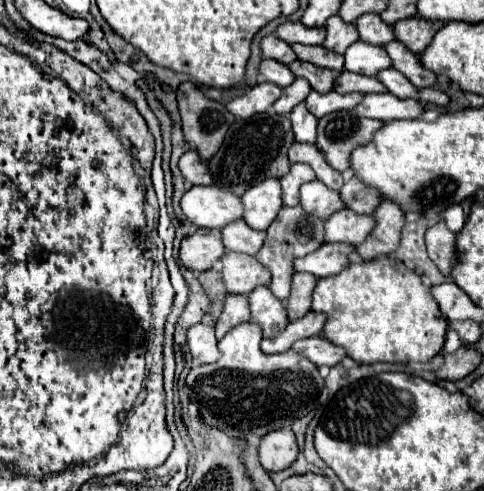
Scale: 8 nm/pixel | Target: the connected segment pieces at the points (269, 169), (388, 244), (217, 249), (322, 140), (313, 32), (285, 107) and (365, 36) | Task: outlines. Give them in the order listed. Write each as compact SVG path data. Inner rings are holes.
M256 114L248 120L236 120L226 134L226 140L218 154L210 160L210 170L214 174L214 182L220 188L226 188L238 196L242 196L254 184L274 176L282 178L290 170L288 148L294 144L294 132L288 116L276 114Z
M382 200L372 216L376 218L376 226L370 236L356 248L364 260L390 256L398 248L400 232L404 228L404 210L392 200Z
M200 228L192 236L184 238L180 248L180 260L196 272L210 270L212 264L220 260L222 254L224 254L222 232L208 228Z
M338 110L318 120L316 146L322 150L332 168L344 172L350 168L352 150L368 144L374 132L382 126L382 120L368 120L352 116L352 110Z
M284 22L284 24L278 26L276 36L282 38L284 42L288 42L288 44L300 42L300 44L316 46L316 44L324 42L326 30L324 28L308 28L302 22Z
M296 78L288 88L284 88L282 96L276 100L276 104L274 104L276 114L290 114L290 110L292 110L296 104L300 104L300 102L306 100L306 96L310 94L310 90L312 90L312 88L310 88L308 80Z
M364 14L360 16L360 20L356 20L356 26L360 32L360 40L368 44L388 44L388 42L374 42L374 40L394 40L392 26L384 24L380 14Z

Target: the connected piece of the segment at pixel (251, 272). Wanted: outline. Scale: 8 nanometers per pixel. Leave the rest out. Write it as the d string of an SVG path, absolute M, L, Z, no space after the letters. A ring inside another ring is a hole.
M228 252L222 256L222 276L230 294L248 294L260 284L272 280L270 272L254 258L238 252Z

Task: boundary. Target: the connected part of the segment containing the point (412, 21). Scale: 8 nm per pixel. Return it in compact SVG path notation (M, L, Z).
M418 16L404 18L404 20L394 24L396 40L404 42L416 54L422 54L426 50L426 46L432 42L438 28L440 28L440 22L424 20L424 18L418 18Z

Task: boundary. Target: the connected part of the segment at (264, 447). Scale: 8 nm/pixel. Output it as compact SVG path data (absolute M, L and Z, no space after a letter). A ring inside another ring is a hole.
M276 430L262 438L260 462L262 462L264 470L278 472L278 470L288 468L296 460L298 452L300 452L300 448L296 444L294 432L292 430Z

